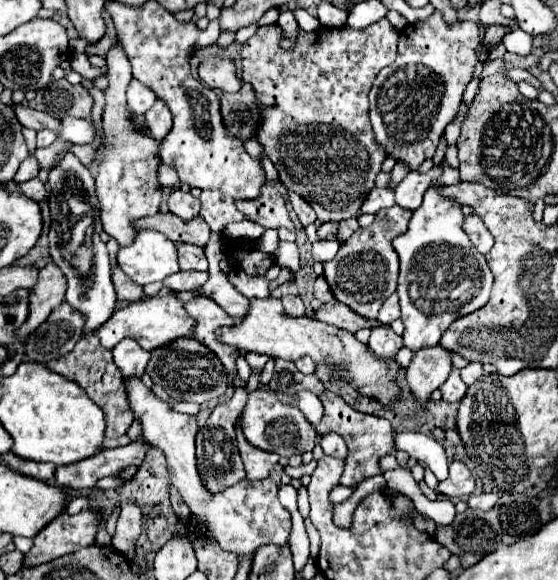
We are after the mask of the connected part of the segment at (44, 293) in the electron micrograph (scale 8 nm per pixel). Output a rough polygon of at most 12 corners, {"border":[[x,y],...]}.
{"border":[[48,263],[30,289],[30,315],[18,329],[24,341],[64,301],[66,279]]}

